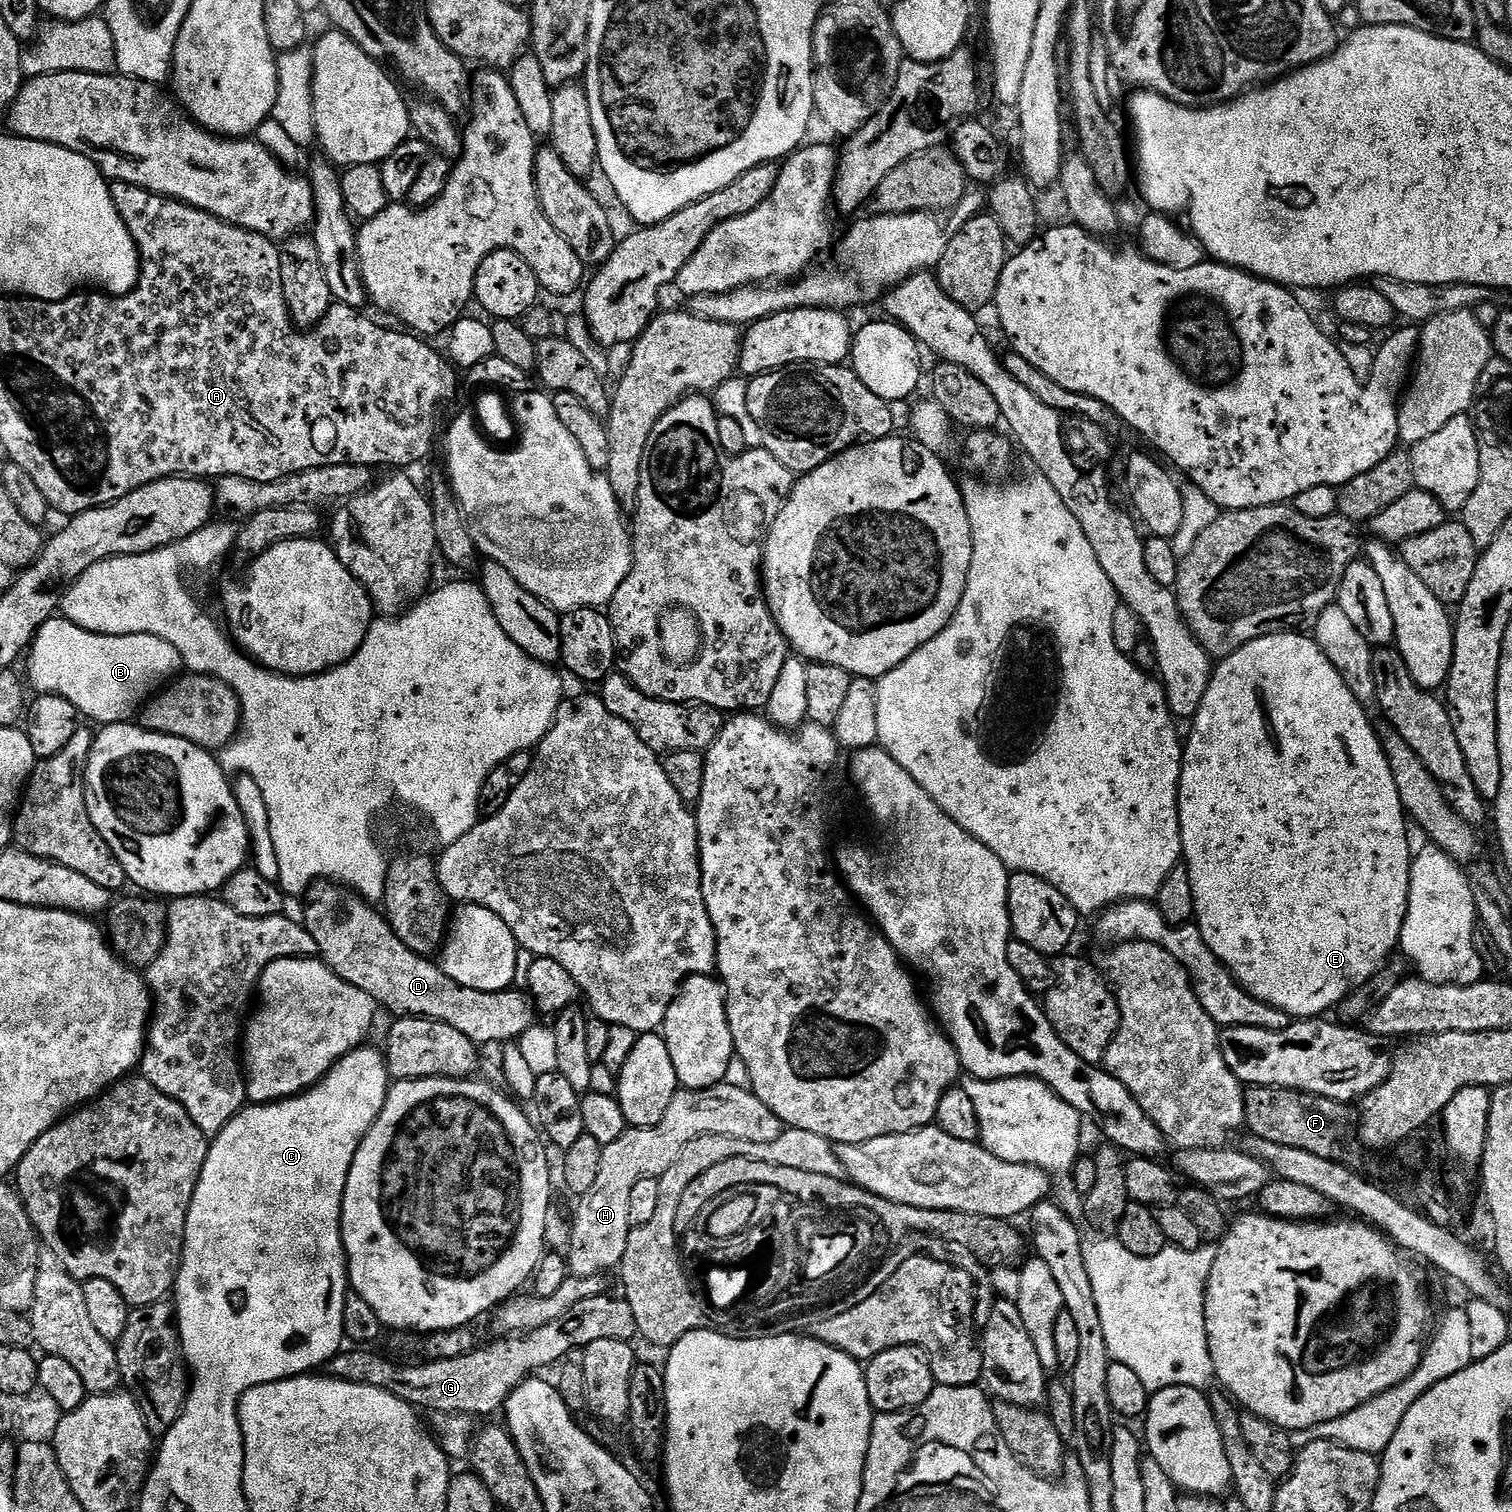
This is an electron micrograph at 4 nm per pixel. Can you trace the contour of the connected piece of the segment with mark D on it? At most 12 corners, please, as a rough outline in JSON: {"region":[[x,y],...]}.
{"region":[[317,880],[303,897],[319,959],[393,1017],[477,1046],[534,1027],[520,990],[459,985],[387,915]]}

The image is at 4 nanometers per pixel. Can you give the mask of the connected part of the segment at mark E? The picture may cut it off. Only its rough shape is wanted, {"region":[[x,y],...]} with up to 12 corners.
{"region":[[1311,635],[1213,667],[1194,925],[1320,1018],[1400,946],[1408,820]]}

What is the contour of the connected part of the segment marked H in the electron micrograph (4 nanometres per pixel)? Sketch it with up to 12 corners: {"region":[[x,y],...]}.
{"region":[[748,1088],[677,1090],[658,1126],[604,1145],[579,1197],[574,1276],[619,1269],[630,1193],[694,1138],[774,1142],[786,1125]]}

